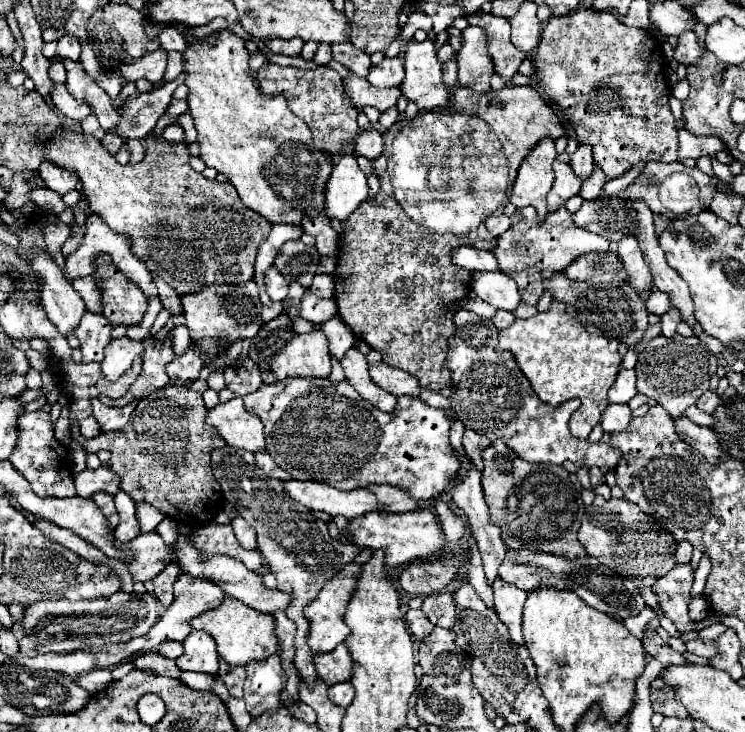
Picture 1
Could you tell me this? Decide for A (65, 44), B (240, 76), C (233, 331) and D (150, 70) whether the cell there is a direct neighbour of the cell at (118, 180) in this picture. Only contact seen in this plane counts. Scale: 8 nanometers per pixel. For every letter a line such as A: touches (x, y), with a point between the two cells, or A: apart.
A: apart
B: touches (248, 206)
C: touches (217, 283)
D: apart

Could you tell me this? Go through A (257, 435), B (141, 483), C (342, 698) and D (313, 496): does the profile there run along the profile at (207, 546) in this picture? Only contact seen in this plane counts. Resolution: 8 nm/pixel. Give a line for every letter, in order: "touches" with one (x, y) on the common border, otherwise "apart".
A: apart
B: touches (202, 523)
C: apart
D: apart

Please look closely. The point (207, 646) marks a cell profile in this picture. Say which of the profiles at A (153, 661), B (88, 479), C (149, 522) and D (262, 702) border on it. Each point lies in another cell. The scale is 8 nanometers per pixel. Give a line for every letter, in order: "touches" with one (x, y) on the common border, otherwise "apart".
A: touches (177, 665)
B: apart
C: apart
D: apart

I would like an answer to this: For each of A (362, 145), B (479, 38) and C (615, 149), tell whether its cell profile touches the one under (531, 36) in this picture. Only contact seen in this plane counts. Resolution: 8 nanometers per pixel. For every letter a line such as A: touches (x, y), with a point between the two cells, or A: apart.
A: apart
B: apart
C: touches (540, 39)

